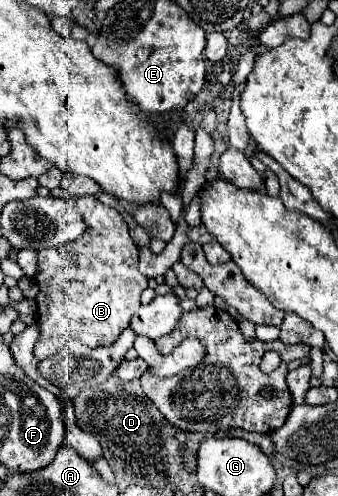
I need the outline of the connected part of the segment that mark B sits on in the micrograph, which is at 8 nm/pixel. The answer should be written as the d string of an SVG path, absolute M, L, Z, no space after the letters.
M81 196L75 202L91 226L89 232L59 248L39 250L35 280L41 290L35 302L41 338L35 344L37 360L55 354L67 336L89 348L111 346L139 310L139 296L147 288L147 278L138 270L139 248L131 240L121 214L93 196Z

